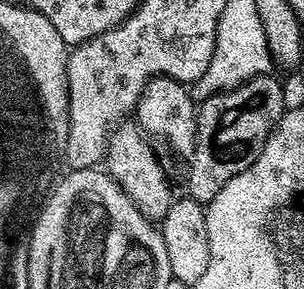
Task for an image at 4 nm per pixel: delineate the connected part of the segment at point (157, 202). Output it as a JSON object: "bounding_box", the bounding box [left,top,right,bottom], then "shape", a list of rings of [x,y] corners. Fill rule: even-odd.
{"bounding_box":[106,126,174,221],"shape":[[[128,126],[117,127],[108,138],[106,170],[149,221],[159,221],[164,218],[166,209],[170,209],[172,204],[174,198],[172,183],[168,180],[168,175],[164,172],[164,167],[160,164],[155,149],[147,143],[149,140],[146,138],[145,132],[141,131],[139,126]]]}

